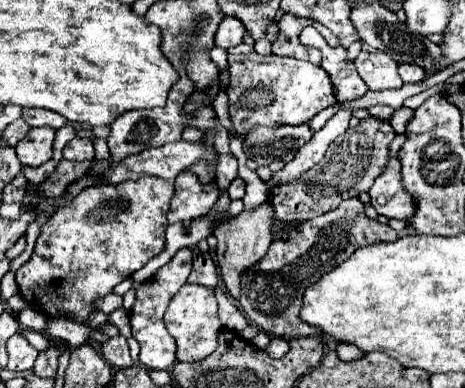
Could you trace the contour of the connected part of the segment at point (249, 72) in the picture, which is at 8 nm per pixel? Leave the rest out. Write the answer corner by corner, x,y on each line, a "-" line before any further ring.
258,53
228,57
230,63
230,83
226,87
226,95
230,99
228,113
234,127
234,137
246,139
248,133
256,127
276,129
280,125
300,125
310,121
316,113
336,103
334,89
328,73
306,61
298,61
294,57
262,57

